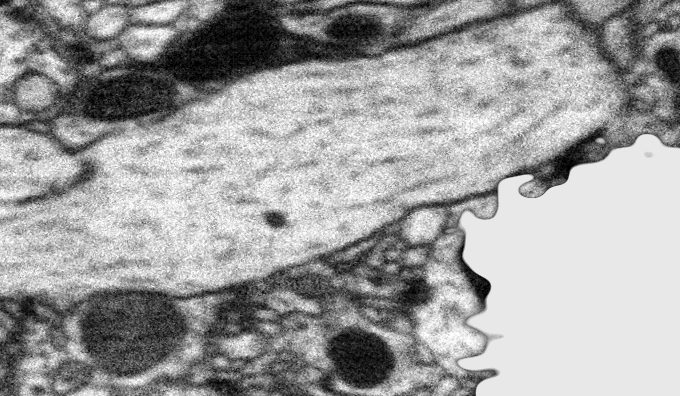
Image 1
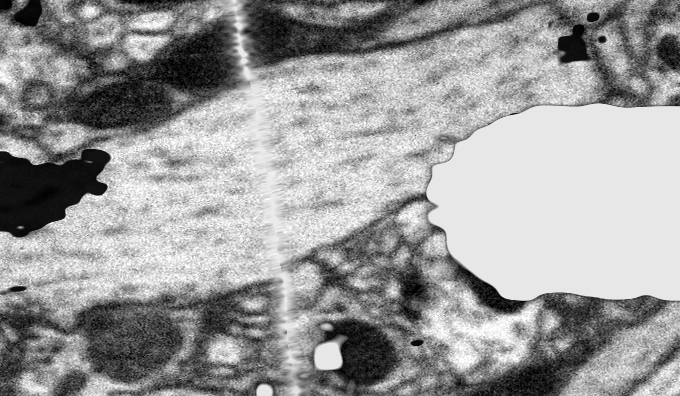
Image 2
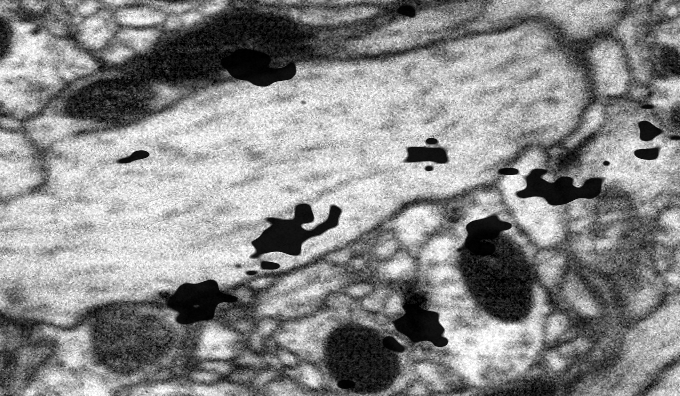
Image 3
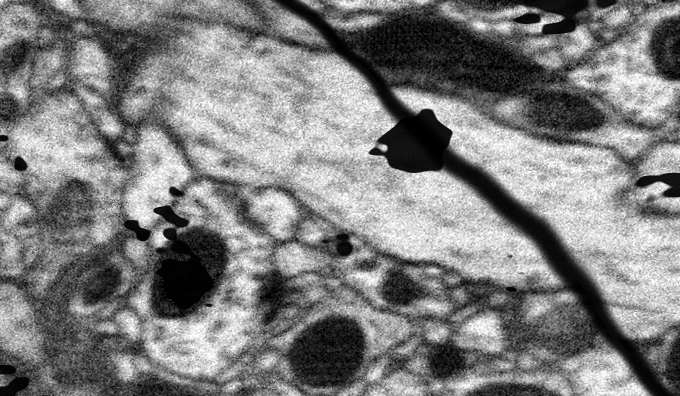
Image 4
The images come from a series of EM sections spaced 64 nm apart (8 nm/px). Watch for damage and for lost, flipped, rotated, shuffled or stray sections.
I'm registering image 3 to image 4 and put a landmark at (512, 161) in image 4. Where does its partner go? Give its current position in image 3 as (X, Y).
(146, 143)

